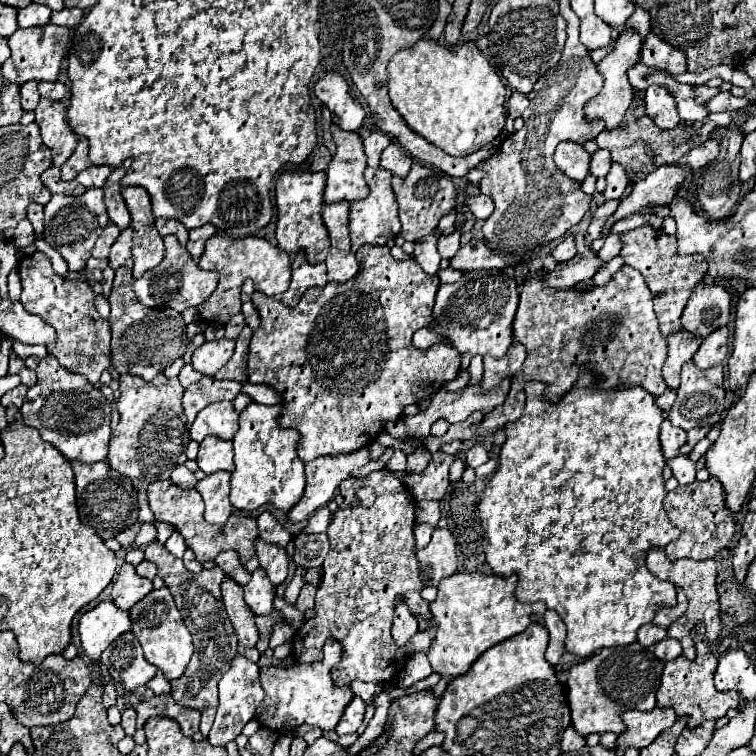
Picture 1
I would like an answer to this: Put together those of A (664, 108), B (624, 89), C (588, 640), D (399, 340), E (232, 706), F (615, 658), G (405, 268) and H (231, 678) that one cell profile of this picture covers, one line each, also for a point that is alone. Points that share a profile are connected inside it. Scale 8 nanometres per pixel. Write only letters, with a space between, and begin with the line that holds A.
A
B
C
D G
E H
F

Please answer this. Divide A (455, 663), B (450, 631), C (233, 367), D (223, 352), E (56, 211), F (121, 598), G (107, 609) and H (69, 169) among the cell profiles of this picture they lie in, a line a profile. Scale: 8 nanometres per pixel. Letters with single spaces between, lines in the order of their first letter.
A B
C
D
E
F
G
H

